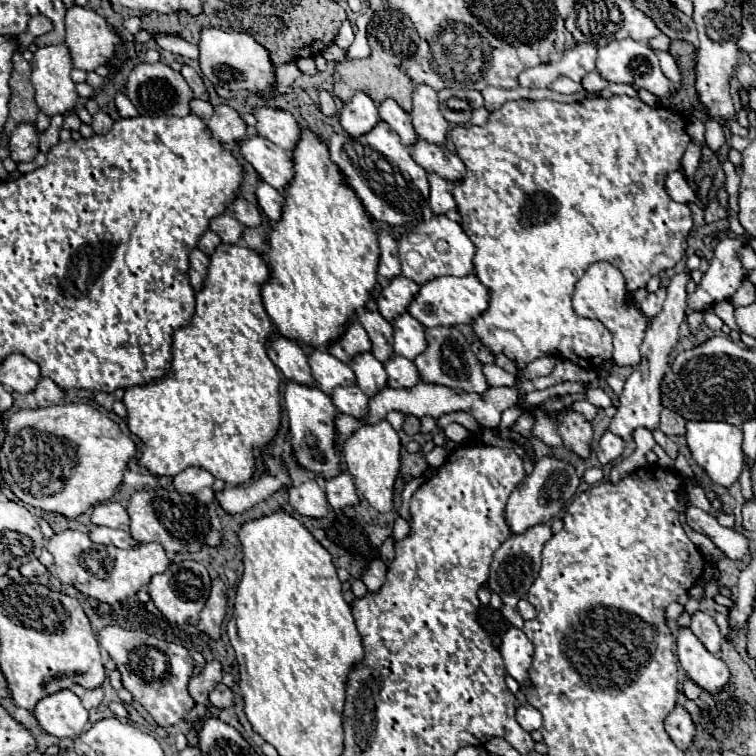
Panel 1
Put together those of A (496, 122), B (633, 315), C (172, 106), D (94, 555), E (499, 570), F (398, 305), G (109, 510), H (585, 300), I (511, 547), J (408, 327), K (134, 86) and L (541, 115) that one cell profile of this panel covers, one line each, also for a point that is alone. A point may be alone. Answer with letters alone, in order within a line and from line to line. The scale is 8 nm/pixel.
A L
B H
C K
D
E I
F
G
J

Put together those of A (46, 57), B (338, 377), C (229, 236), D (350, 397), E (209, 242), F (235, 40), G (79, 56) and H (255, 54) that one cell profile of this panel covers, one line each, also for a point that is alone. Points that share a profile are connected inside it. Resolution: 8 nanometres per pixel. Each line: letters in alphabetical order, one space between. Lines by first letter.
A
B
C
D
E
F H
G

